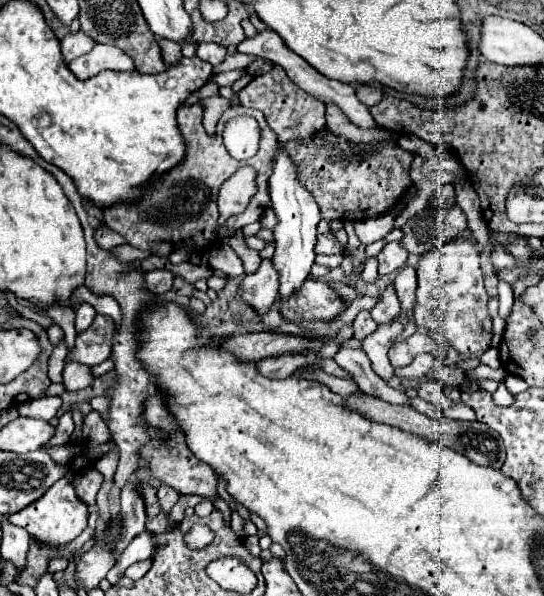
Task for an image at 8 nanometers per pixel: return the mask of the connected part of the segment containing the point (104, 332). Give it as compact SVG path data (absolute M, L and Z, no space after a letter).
M97 314L94 323L76 337L76 347L70 351L68 359L90 367L106 361L112 351L114 333L114 321L108 316Z

